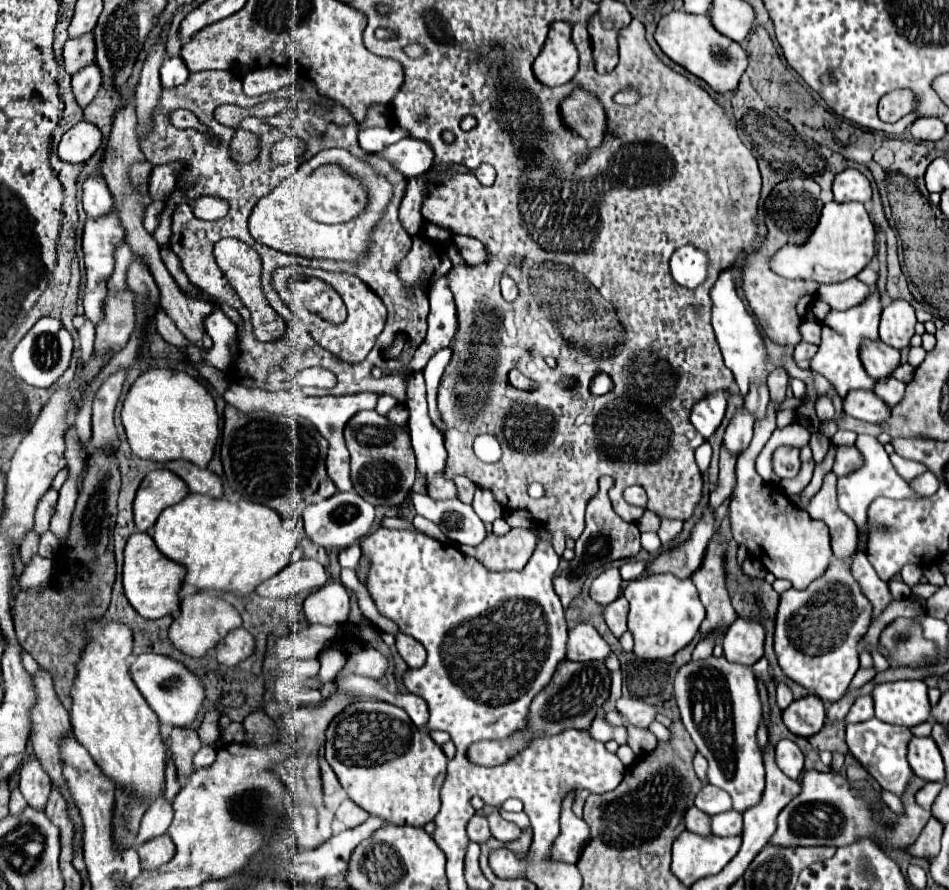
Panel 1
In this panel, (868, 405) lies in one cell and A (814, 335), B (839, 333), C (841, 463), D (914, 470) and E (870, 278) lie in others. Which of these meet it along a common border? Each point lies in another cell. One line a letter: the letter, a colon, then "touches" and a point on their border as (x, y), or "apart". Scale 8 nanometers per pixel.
A: apart
B: touches (858, 389)
C: apart
D: apart
E: apart

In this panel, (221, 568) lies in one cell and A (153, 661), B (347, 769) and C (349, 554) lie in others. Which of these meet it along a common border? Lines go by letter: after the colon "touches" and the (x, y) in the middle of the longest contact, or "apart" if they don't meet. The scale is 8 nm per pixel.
A: apart
B: apart
C: apart

